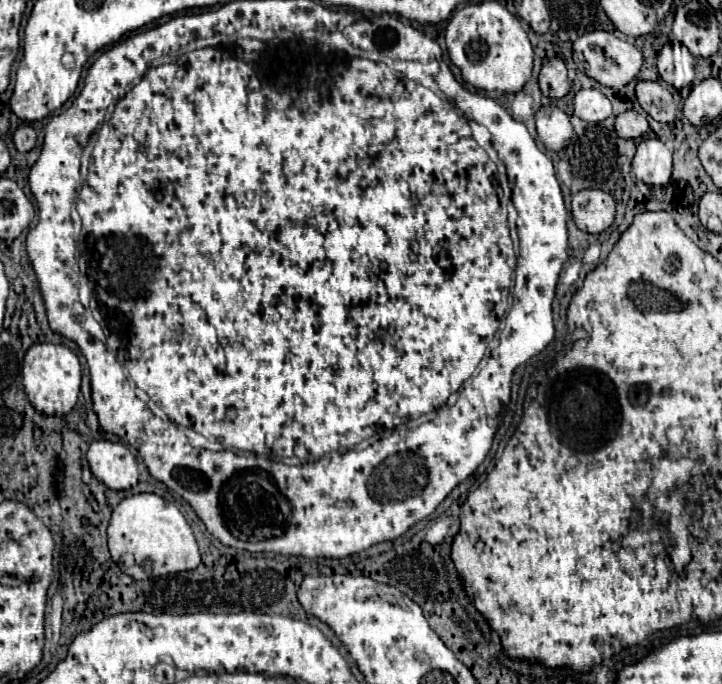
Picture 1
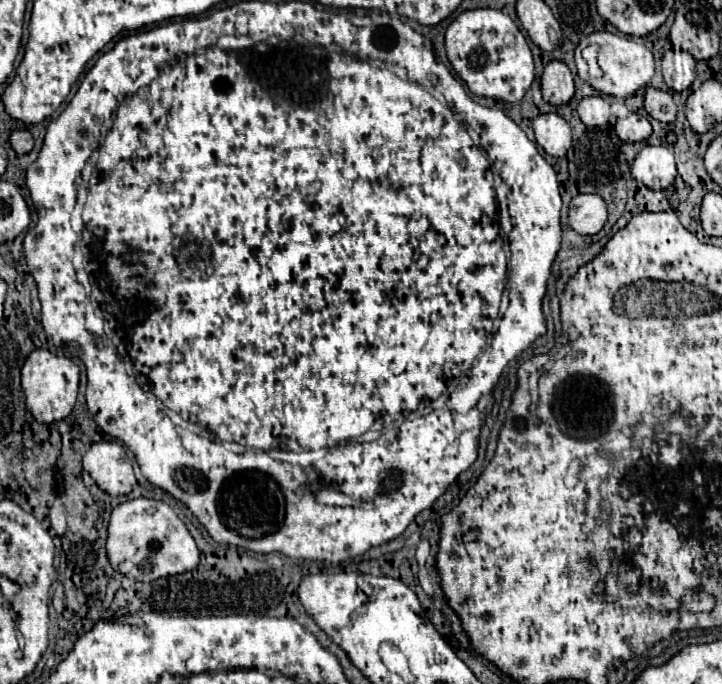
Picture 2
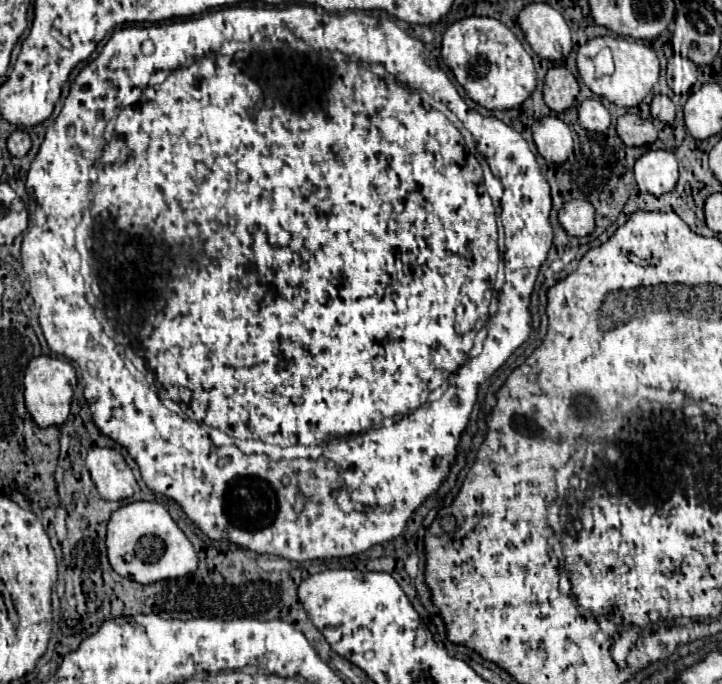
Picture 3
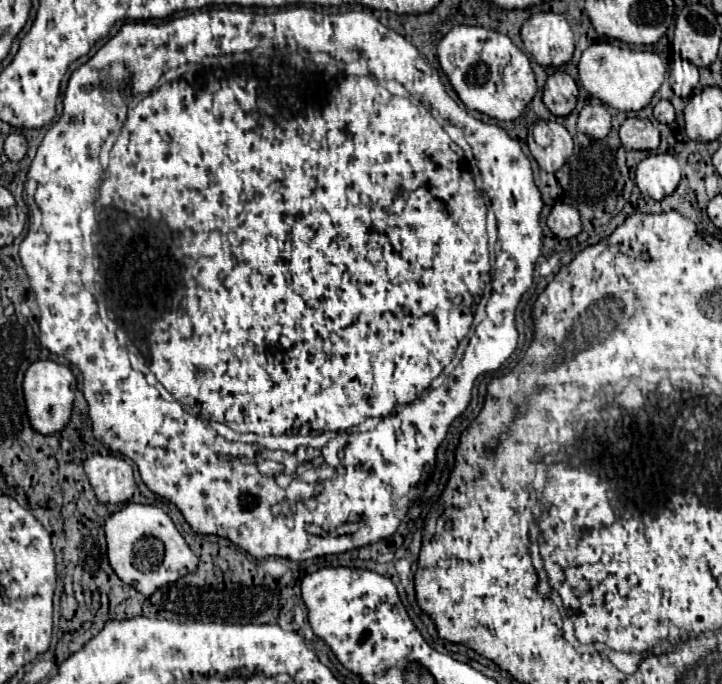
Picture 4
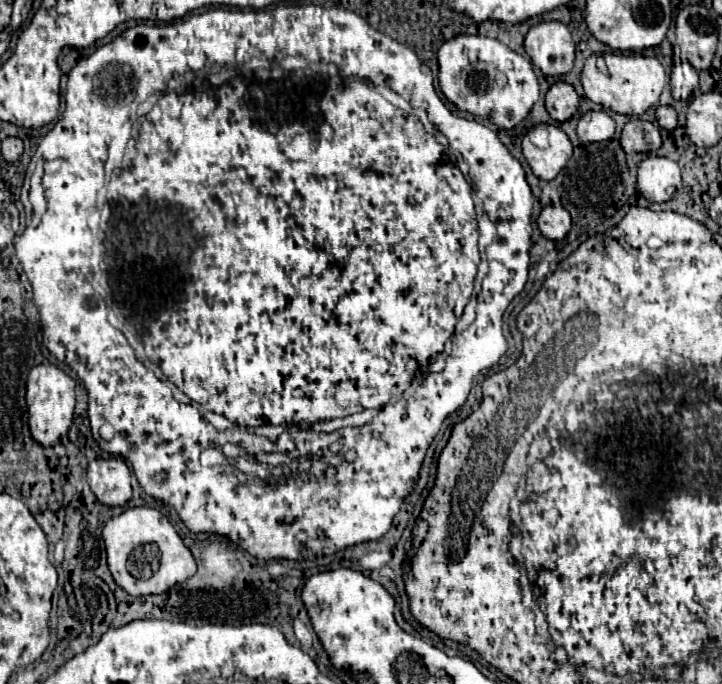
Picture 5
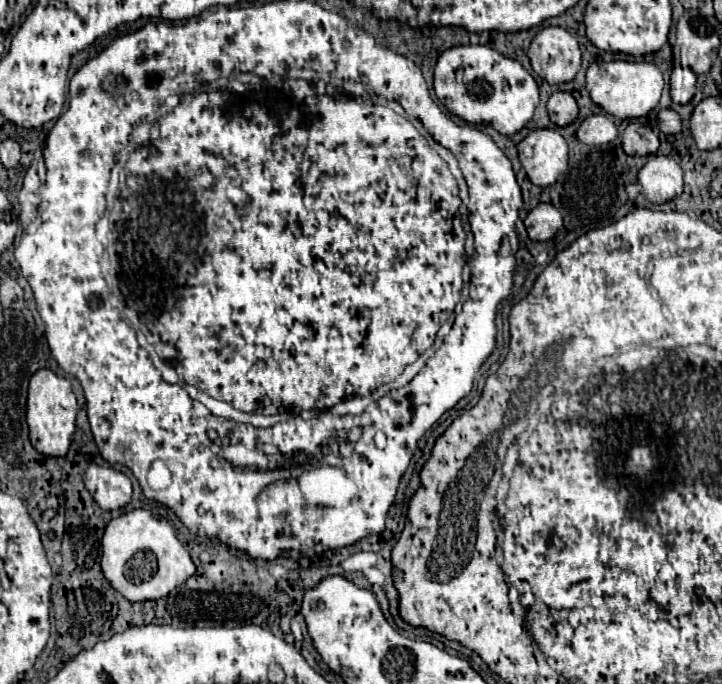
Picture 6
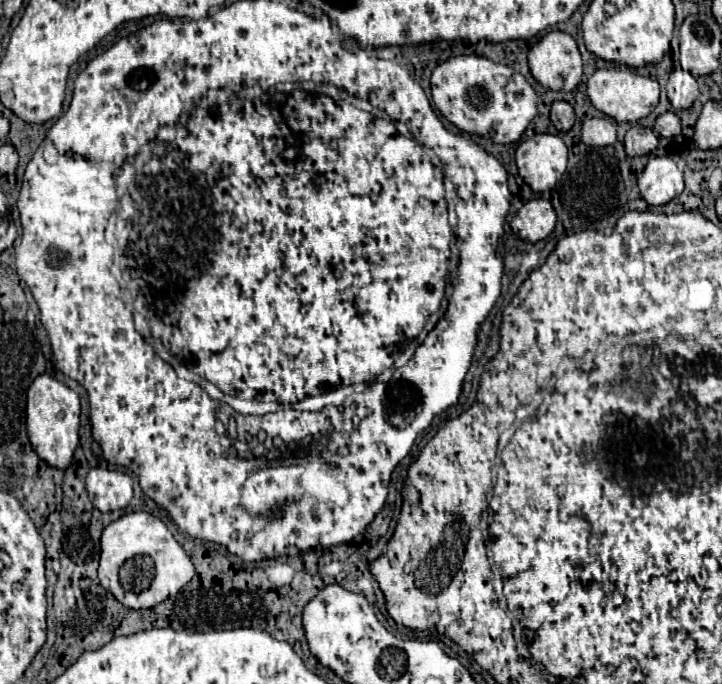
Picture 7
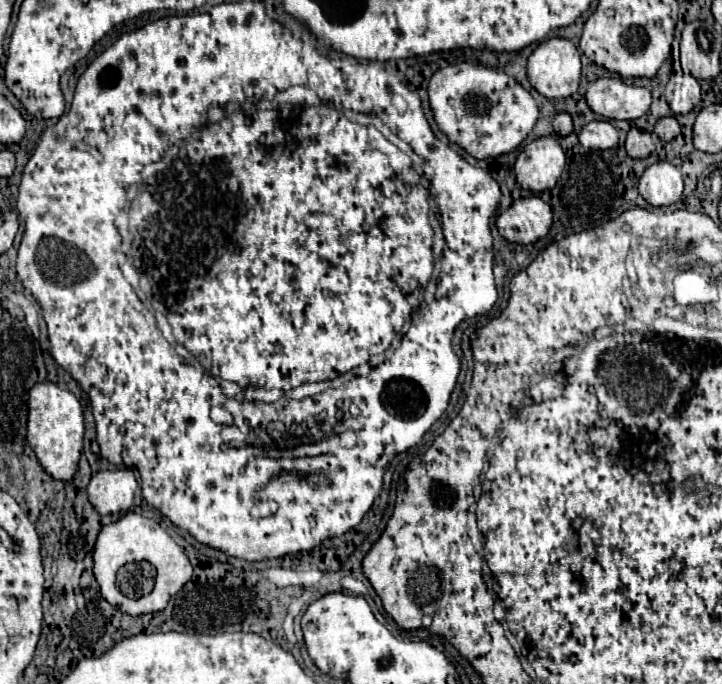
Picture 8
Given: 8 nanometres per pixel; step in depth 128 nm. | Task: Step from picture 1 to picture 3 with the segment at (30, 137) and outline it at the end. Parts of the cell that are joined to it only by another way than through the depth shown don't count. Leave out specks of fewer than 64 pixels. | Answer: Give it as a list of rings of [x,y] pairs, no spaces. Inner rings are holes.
[[[16,130],[8,138],[8,152],[16,158],[22,158],[30,150],[30,136],[22,130]]]

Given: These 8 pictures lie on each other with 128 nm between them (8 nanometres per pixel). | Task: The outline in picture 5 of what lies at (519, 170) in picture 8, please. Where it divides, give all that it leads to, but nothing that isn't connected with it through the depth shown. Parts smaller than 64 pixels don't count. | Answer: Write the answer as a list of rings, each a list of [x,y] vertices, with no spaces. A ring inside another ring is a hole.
[[[542,124],[542,128],[548,132],[548,146],[538,148],[530,140],[530,136],[524,136],[522,154],[530,164],[534,176],[538,176],[540,180],[552,180],[558,176],[558,172],[566,166],[568,158],[572,156],[572,144],[558,126]]]

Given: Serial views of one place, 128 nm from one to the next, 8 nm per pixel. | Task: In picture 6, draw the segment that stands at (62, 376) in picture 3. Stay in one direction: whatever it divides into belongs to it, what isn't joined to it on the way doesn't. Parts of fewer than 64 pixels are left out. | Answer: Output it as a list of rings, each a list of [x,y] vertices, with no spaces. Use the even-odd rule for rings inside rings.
[[[48,368],[38,370],[30,378],[26,422],[30,428],[30,442],[40,454],[54,456],[54,458],[64,458],[68,454],[70,442],[76,430],[76,414],[78,414],[78,402],[72,392],[70,380],[56,376]]]

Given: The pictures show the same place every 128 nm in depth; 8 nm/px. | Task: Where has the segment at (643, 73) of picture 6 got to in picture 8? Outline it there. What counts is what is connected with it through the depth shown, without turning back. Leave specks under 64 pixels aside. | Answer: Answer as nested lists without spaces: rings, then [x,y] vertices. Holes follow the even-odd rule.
[[[598,78],[586,90],[590,110],[610,120],[636,120],[646,114],[650,102],[652,96],[646,88],[626,84],[620,78]]]

